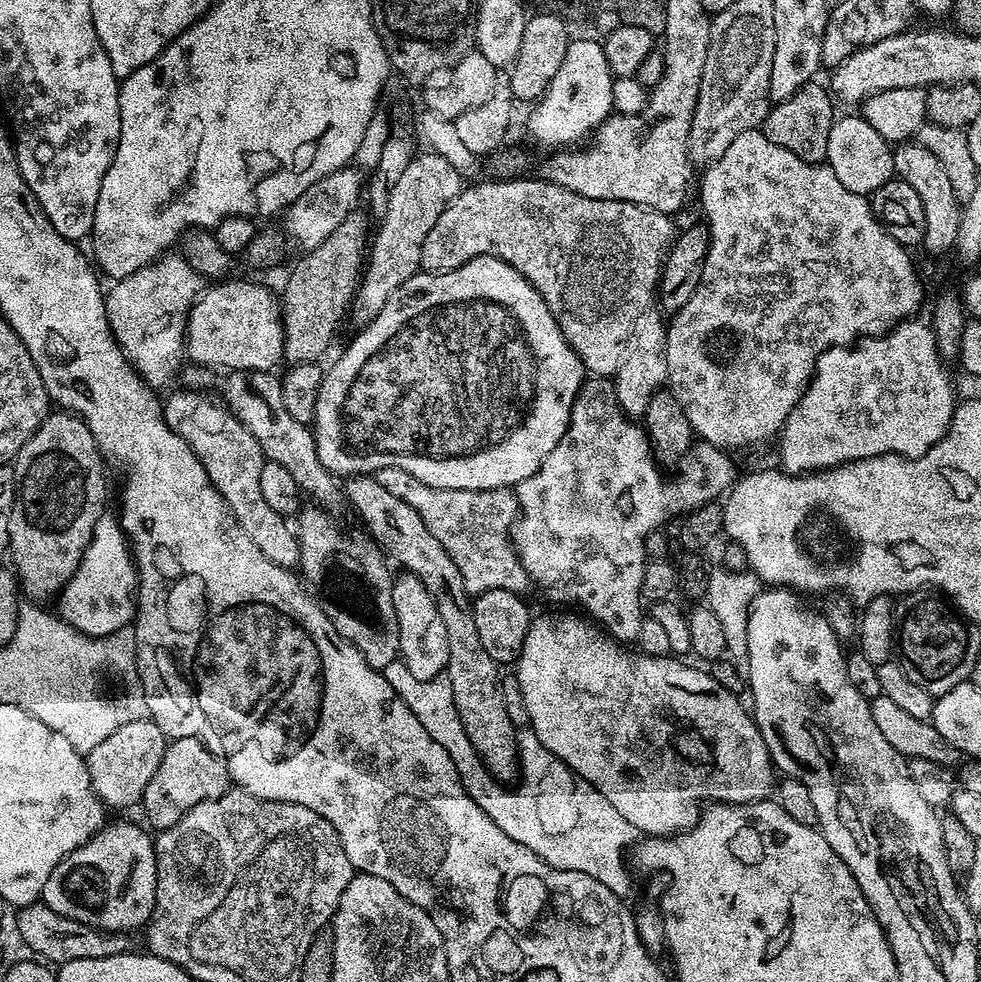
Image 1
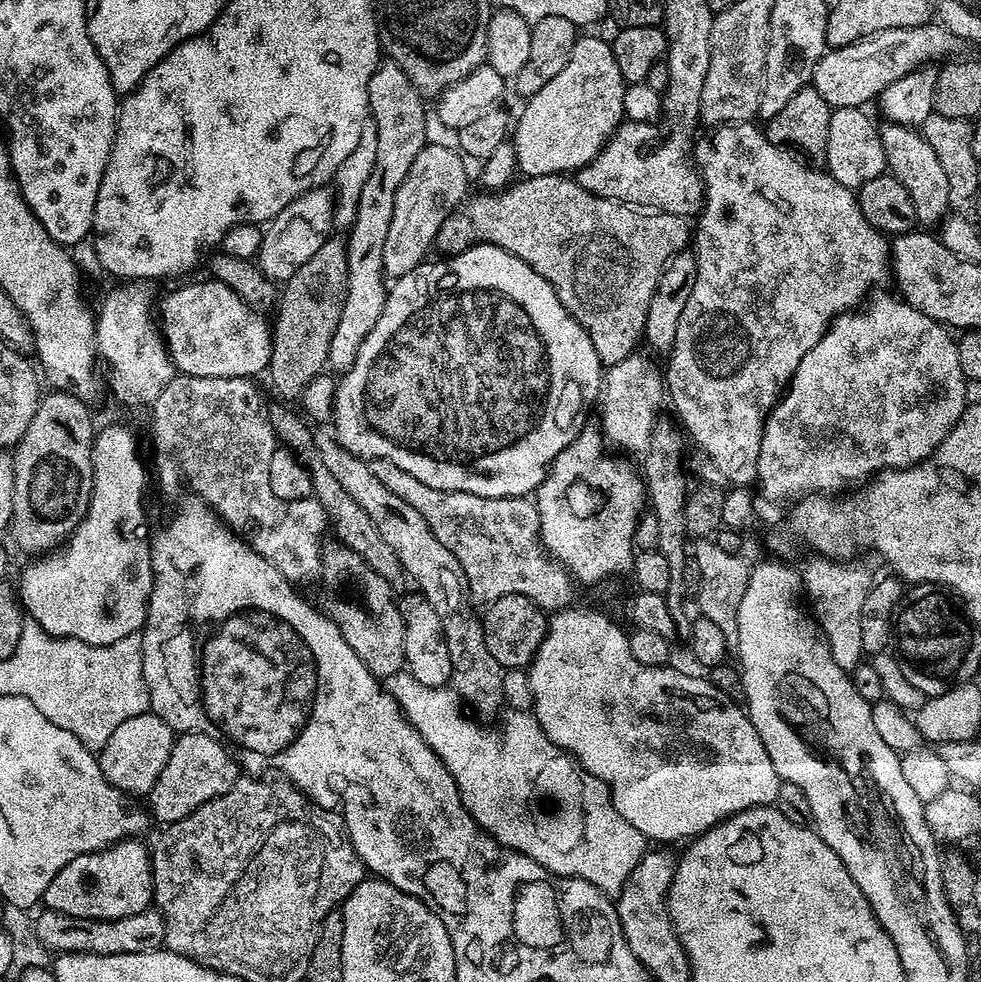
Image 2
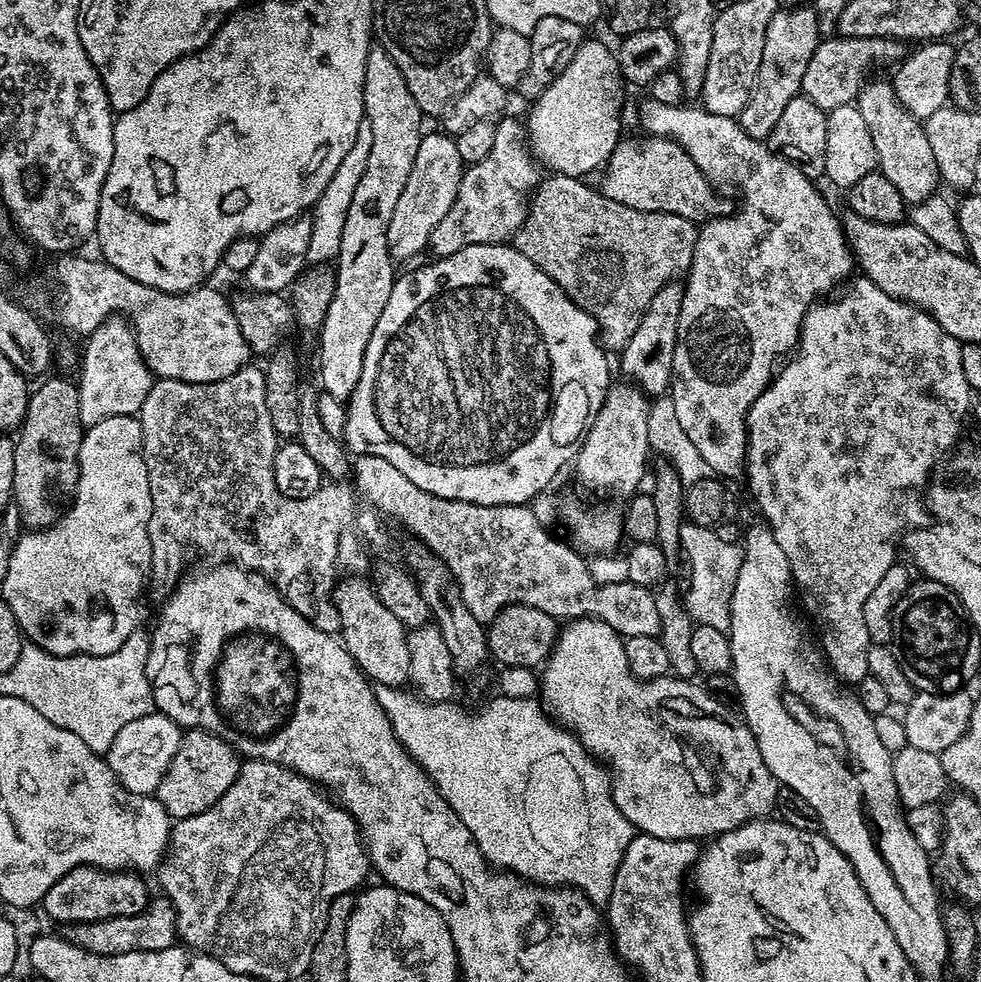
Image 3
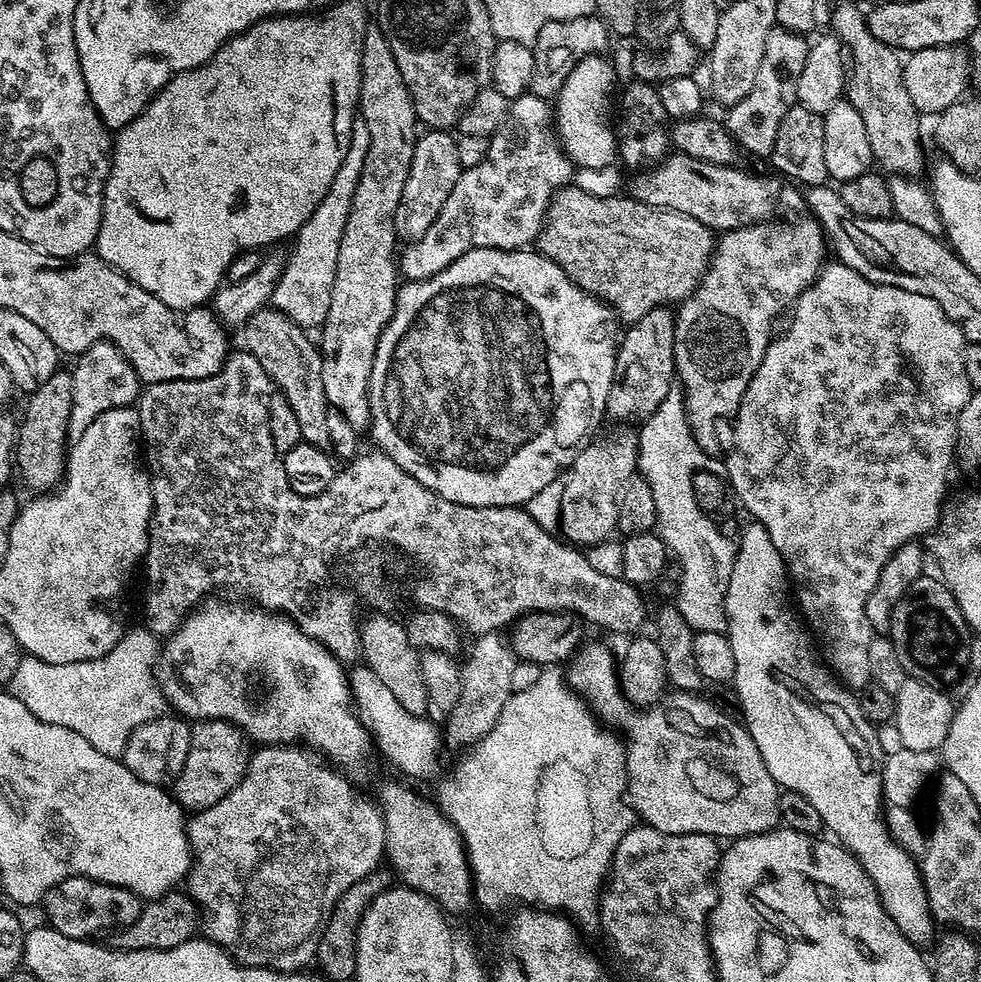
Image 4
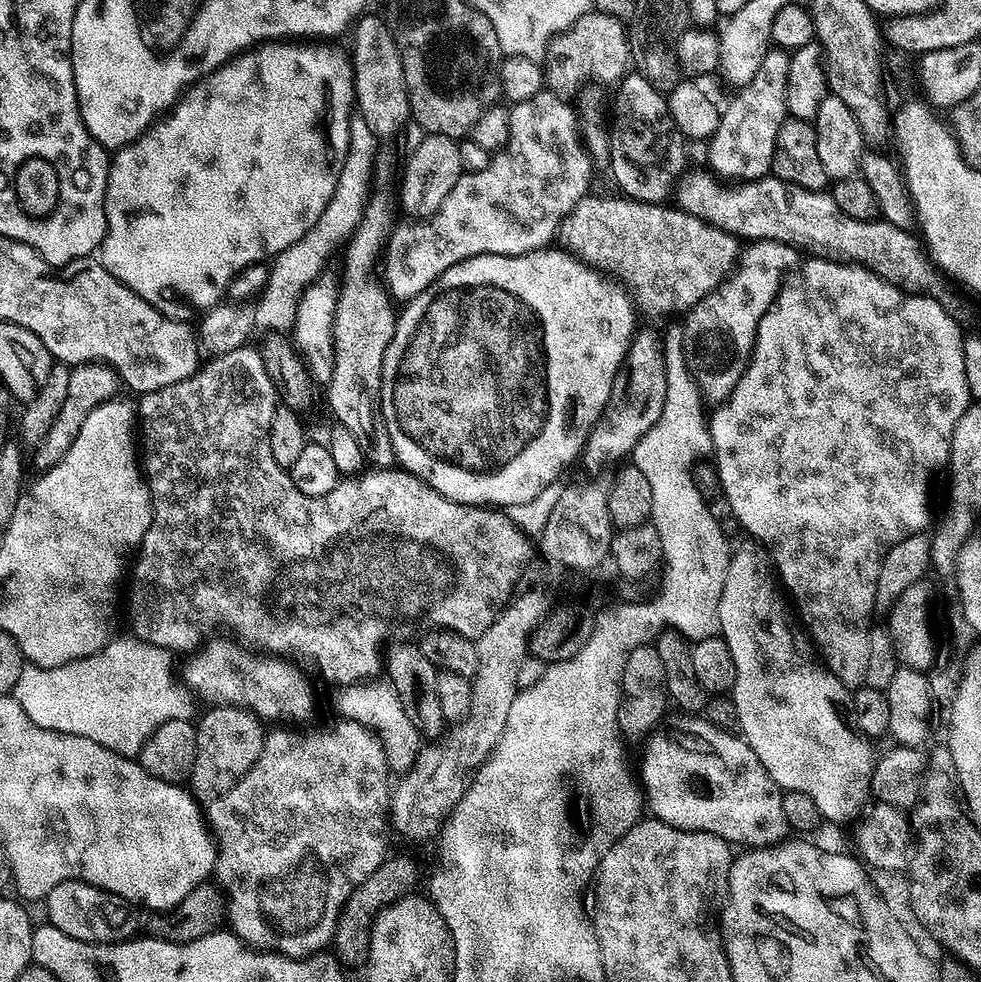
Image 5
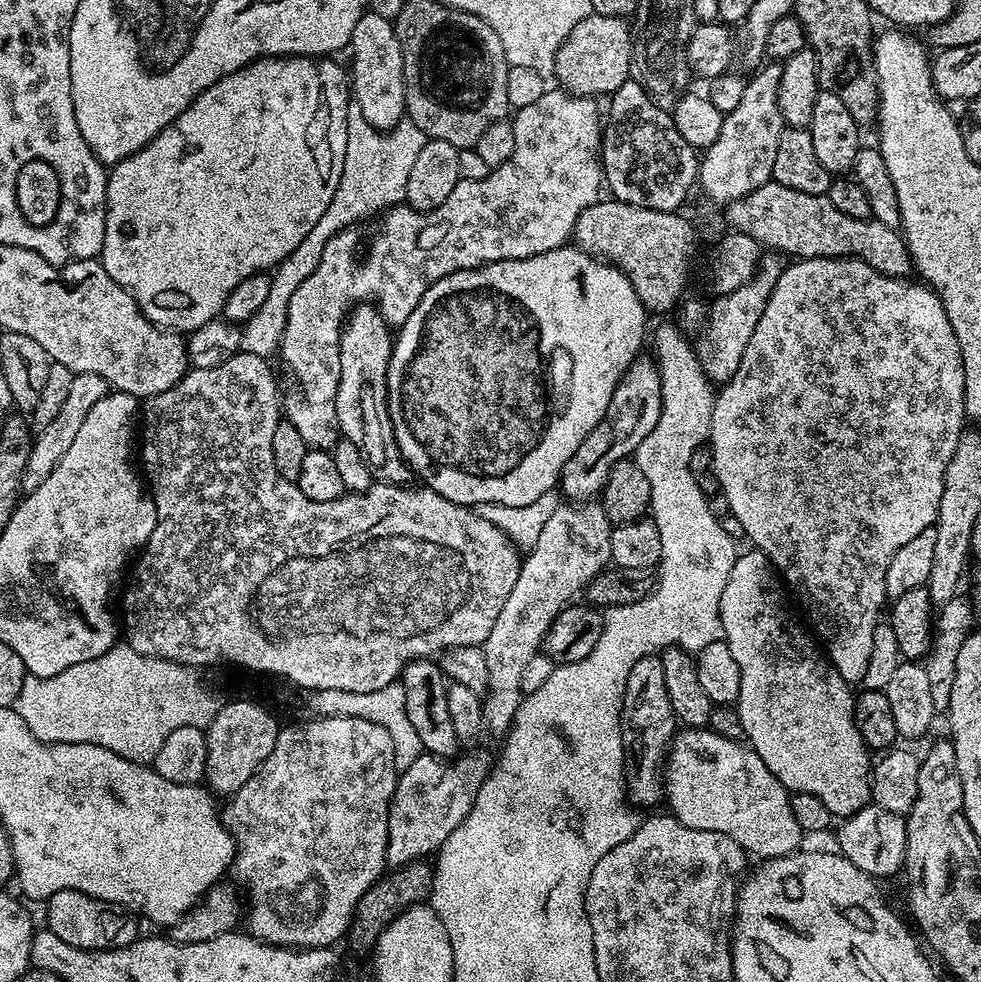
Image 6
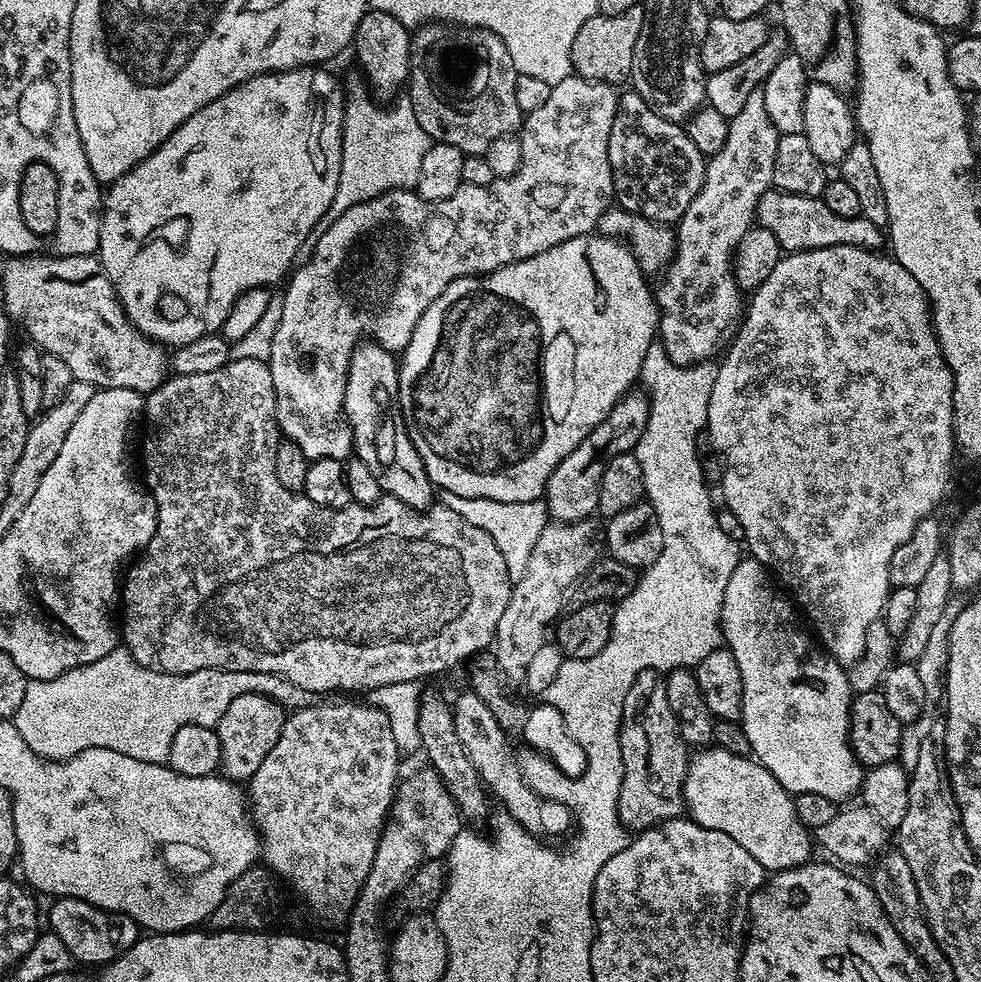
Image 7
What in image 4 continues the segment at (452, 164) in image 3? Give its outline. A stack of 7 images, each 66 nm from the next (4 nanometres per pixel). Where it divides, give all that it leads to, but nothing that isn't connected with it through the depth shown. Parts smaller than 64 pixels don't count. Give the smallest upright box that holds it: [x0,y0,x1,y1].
[394,130,462,241]

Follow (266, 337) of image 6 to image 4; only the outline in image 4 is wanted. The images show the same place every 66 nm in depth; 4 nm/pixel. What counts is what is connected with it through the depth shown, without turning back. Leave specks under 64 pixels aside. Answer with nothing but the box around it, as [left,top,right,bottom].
[271,118,369,330]

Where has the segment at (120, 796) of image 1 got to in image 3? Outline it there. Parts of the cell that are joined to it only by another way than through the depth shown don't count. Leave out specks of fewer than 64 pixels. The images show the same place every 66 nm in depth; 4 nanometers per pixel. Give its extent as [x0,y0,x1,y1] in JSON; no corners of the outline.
[106,711,182,796]

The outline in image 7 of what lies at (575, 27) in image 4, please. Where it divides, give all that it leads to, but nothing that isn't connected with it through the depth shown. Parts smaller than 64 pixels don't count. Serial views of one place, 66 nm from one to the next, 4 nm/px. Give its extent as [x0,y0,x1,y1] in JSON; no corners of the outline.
[572,6,644,86]

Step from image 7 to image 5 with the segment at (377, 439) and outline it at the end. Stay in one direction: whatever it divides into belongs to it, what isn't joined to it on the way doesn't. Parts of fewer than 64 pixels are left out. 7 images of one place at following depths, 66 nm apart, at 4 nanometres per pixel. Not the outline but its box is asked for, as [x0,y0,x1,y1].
[326,151,398,466]

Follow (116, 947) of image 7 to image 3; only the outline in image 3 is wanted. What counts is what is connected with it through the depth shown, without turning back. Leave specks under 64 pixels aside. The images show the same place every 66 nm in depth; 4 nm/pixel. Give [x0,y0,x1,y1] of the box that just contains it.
[42,866,150,924]

